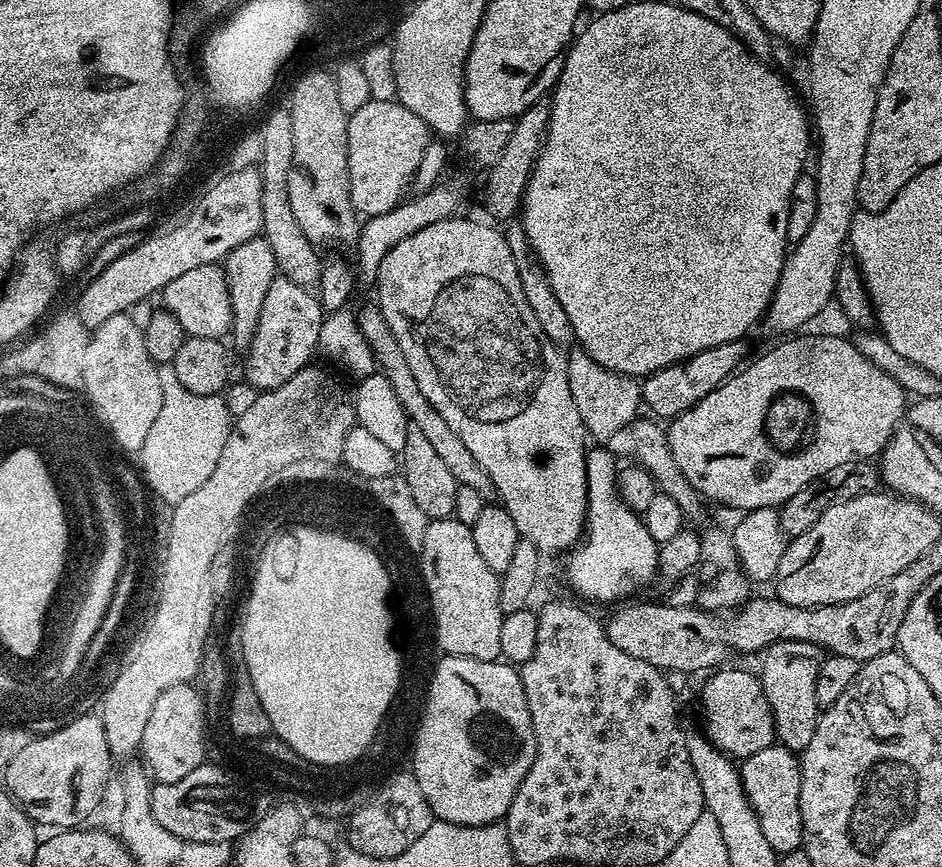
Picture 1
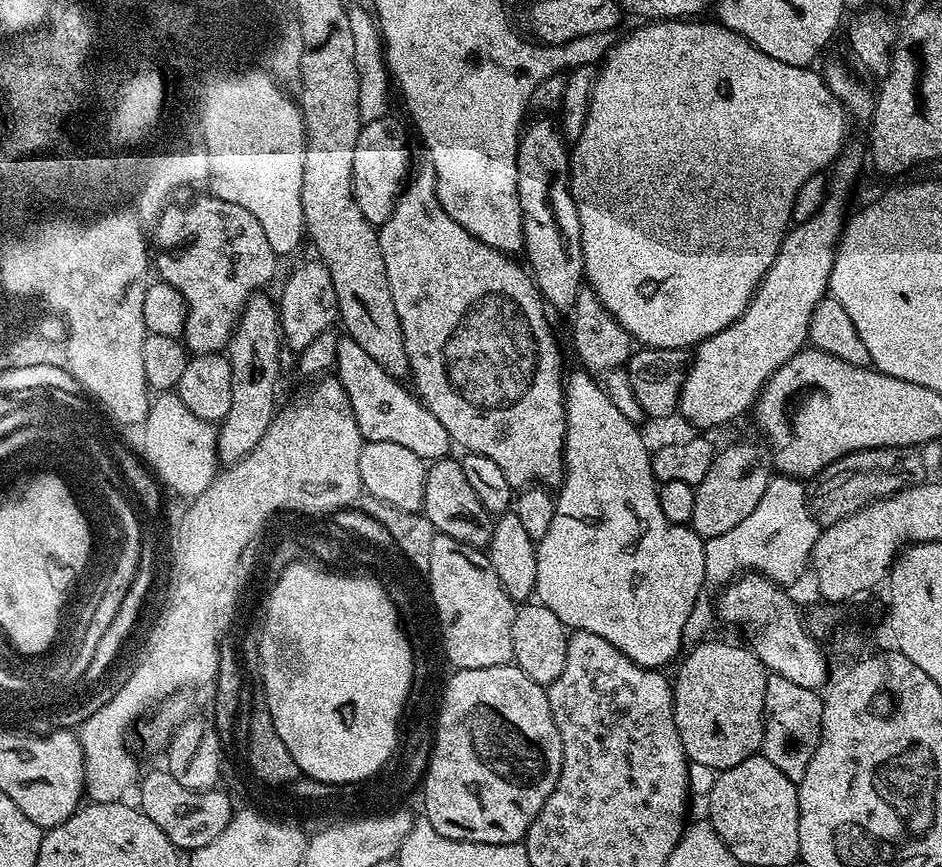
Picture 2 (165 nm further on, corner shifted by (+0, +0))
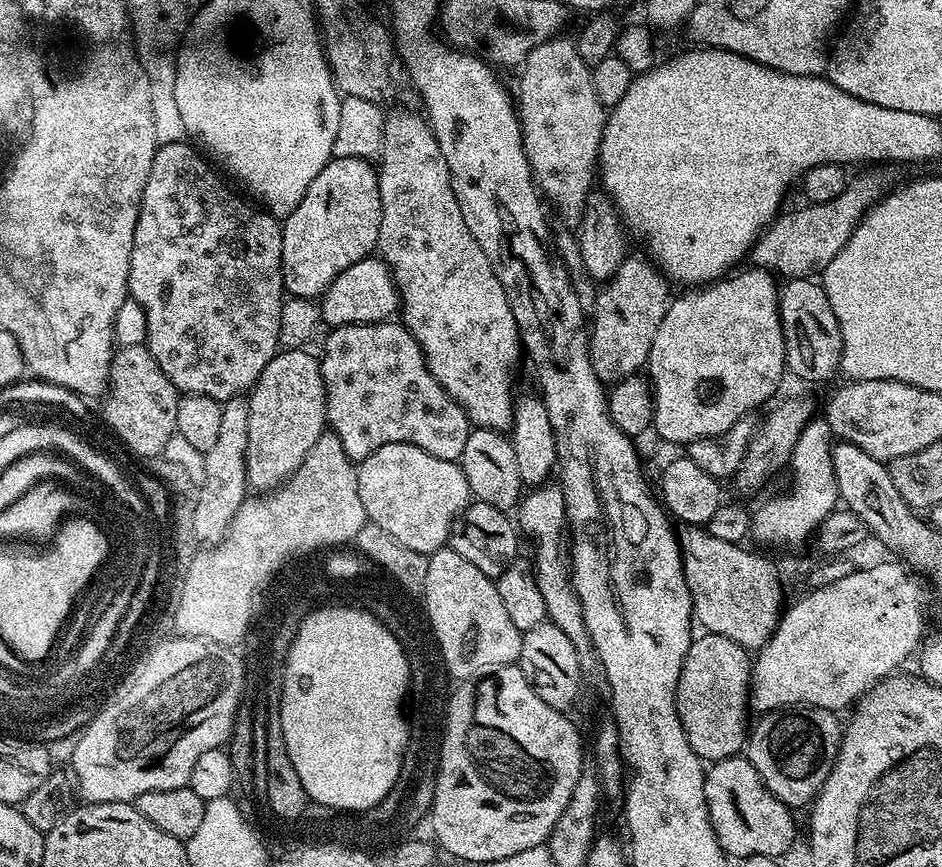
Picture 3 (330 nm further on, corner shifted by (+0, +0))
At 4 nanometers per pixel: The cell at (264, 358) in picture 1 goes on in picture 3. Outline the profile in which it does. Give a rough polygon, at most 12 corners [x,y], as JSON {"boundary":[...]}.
{"boundary":[[375,255],[324,291],[325,325],[383,324],[401,307],[396,279]]}

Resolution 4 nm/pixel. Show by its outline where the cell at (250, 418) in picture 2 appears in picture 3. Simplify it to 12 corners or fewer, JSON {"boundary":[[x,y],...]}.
{"boundary":[[244,396],[223,401],[190,531],[212,545],[249,495]]}

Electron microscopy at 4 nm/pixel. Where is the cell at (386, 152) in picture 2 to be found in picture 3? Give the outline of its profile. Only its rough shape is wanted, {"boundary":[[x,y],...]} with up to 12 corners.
{"boundary":[[322,166],[282,220],[285,293],[323,297],[377,251],[377,169]]}

